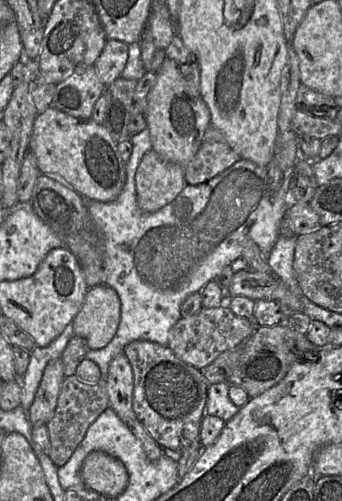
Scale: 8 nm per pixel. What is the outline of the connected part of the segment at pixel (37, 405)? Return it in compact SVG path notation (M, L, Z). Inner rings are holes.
M61 358L46 365L34 400L28 410L31 425L47 424L54 415L62 382L65 378Z

